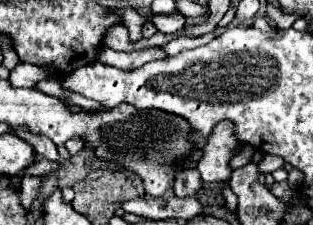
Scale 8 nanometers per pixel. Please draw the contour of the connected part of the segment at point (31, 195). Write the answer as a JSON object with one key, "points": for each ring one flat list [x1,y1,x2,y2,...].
{"points":[[24,175,22,177,22,185,20,185,22,197,20,197,20,201,22,201,24,209,30,209,30,205,38,199,40,183,42,183,42,177,36,177,36,175]]}

